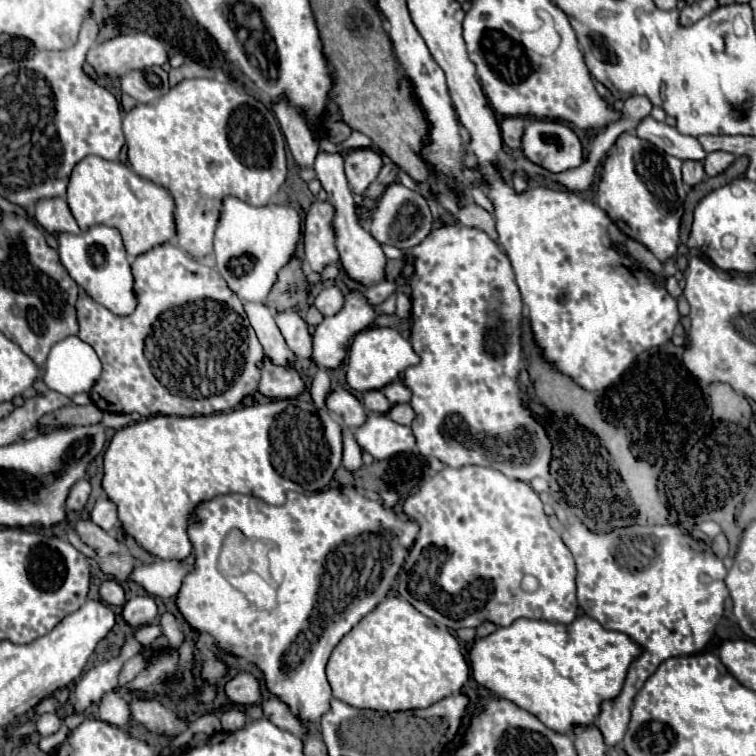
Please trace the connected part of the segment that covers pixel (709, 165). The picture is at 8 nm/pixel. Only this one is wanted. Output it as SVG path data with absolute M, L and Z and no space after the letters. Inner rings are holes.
M712 151L712 153L708 153L706 159L704 159L704 171L706 171L706 175L710 175L710 177L720 175L732 161L734 161L734 155L732 155L732 153Z

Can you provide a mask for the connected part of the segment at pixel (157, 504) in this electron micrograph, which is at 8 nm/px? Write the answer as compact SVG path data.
M278 399L278 401L270 401L264 405L250 405L250 407L240 407L234 409L230 413L214 413L214 415L198 415L198 417L178 417L178 415L154 415L148 417L144 421L136 421L128 427L122 427L116 431L116 435L112 437L108 449L104 451L104 477L102 477L102 489L106 491L108 499L116 505L118 511L118 519L124 527L124 531L128 535L132 535L136 539L136 543L146 549L150 555L158 557L158 559L186 559L192 553L192 543L188 539L186 527L188 523L194 519L194 509L200 501L212 499L216 495L222 493L244 493L244 495L256 495L262 501L270 503L270 505L282 505L286 499L286 491L298 491L298 493L306 493L306 491L322 491L332 483L332 475L334 471L340 467L342 463L342 427L332 421L332 417L328 415L328 409L316 409L312 401L304 401L304 399Z

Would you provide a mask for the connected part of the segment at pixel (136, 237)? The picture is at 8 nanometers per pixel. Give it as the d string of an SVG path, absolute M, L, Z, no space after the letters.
M96 155L84 157L84 161L72 169L66 201L82 231L94 225L118 229L130 257L146 253L148 249L166 243L176 235L172 195L164 187L138 177L120 161L106 161Z

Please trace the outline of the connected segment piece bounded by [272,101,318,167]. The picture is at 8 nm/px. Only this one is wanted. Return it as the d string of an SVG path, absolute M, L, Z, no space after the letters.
M272 101L272 109L296 163L300 167L314 165L318 153L318 139L308 129L308 125L304 125L304 117L300 117L300 113L296 113L296 109L288 105L288 101Z

